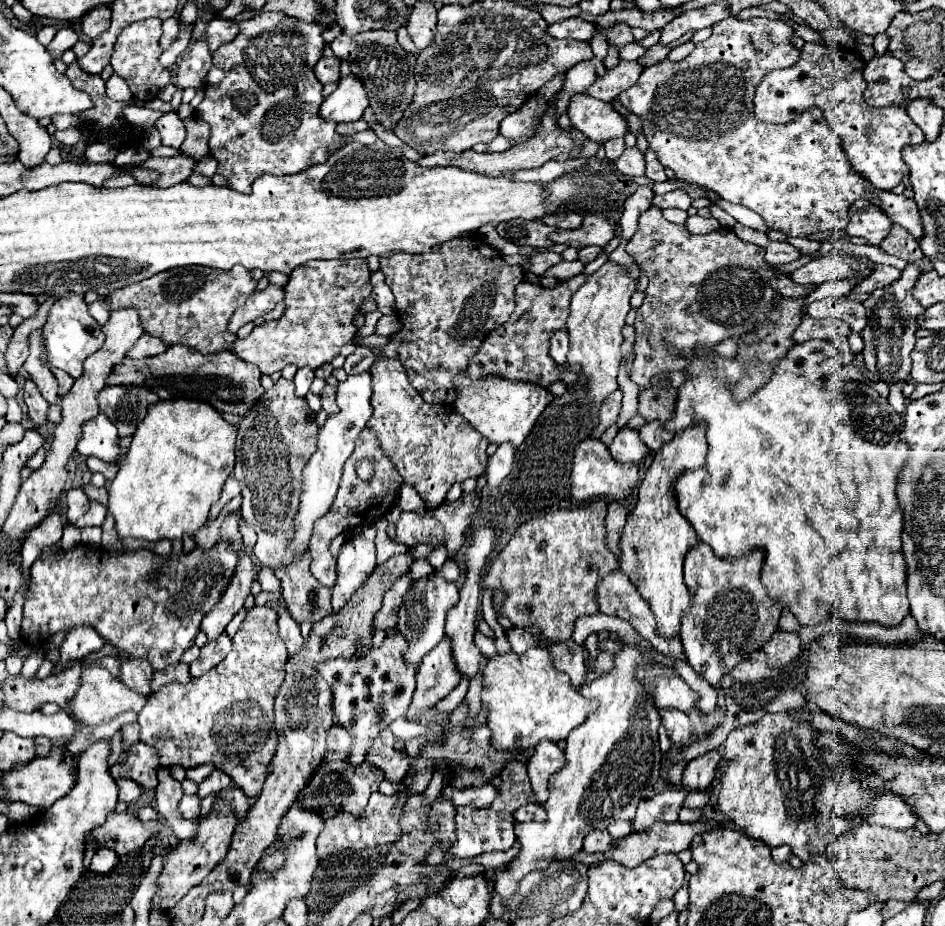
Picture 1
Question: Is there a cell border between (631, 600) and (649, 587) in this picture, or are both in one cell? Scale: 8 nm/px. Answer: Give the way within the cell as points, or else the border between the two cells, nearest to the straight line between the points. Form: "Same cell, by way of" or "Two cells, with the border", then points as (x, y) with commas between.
Two cells, with the border (619, 567), (636, 585), (642, 598), (645, 598), (646, 602), (648, 602), (650, 610), (655, 616), (656, 632), (666, 640), (679, 637)

